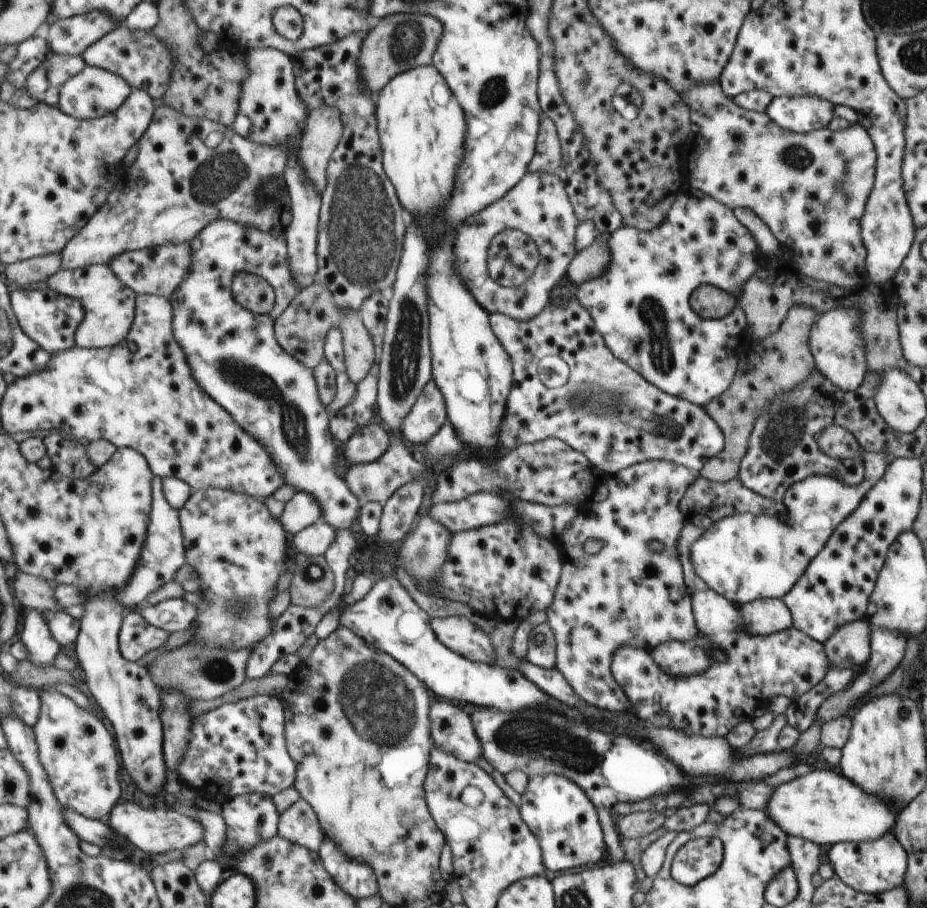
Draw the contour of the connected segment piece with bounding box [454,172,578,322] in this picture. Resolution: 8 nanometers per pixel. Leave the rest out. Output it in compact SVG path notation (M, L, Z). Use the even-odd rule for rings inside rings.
M527 172L511 191L502 199L490 204L483 211L477 212L460 223L456 232L456 260L454 268L460 280L468 284L472 296L480 302L488 313L502 313L517 321L526 321L536 318L546 305L552 292L552 286L562 280L566 274L568 264L576 255L574 248L574 230L576 230L576 214L562 179L555 174L546 172ZM507 229L518 229L529 235L540 252L540 264L534 274L517 287L503 287L490 278L488 273L488 249L494 236Z

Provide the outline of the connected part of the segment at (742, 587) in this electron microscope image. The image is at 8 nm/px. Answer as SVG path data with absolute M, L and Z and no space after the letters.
M838 425L828 426L826 430L823 430L819 434L817 444L824 454L834 456L834 458L854 458L860 454L860 458L864 458L866 470L864 480L858 486L848 486L836 478L832 480L831 476L808 476L806 480L795 482L788 488L782 500L786 507L786 516L788 516L786 520L782 520L780 516L744 513L734 514L711 524L704 532L704 536L700 536L700 540L692 544L690 548L690 562L696 574L706 582L708 589L727 597L737 606L766 598L782 599L802 578L810 561L824 550L836 527L854 514L854 510L859 508L863 499L866 498L867 492L883 479L892 462L888 461L883 454L866 452L866 450L862 452L856 442L856 436L850 430Z

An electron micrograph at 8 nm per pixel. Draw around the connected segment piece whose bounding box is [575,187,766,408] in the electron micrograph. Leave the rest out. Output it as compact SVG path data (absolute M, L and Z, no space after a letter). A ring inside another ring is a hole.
M689 187L679 196L680 200L675 200L669 211L668 220L660 224L656 232L642 232L623 225L611 233L607 242L611 256L608 272L596 280L577 285L575 297L588 312L592 312L592 316L596 316L595 327L604 332L603 338L608 340L608 348L612 348L611 351L616 352L620 360L631 365L656 388L672 396L685 397L692 404L706 408L708 403L727 392L738 368L738 358L744 354L746 346L757 339L752 336L746 312L742 312L740 306L734 308L726 320L706 320L690 308L688 298L700 284L712 284L720 290L742 294L746 280L758 271L756 268L766 256L760 252L760 244L756 244L752 232L740 224L727 205L701 190Z

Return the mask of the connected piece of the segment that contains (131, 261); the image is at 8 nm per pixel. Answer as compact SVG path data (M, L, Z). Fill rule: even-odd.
M184 242L184 244L167 244L162 247L126 252L126 254L112 260L110 265L116 274L138 295L151 294L172 299L176 290L179 290L184 280L188 278L188 274L192 272L194 256L192 243Z

